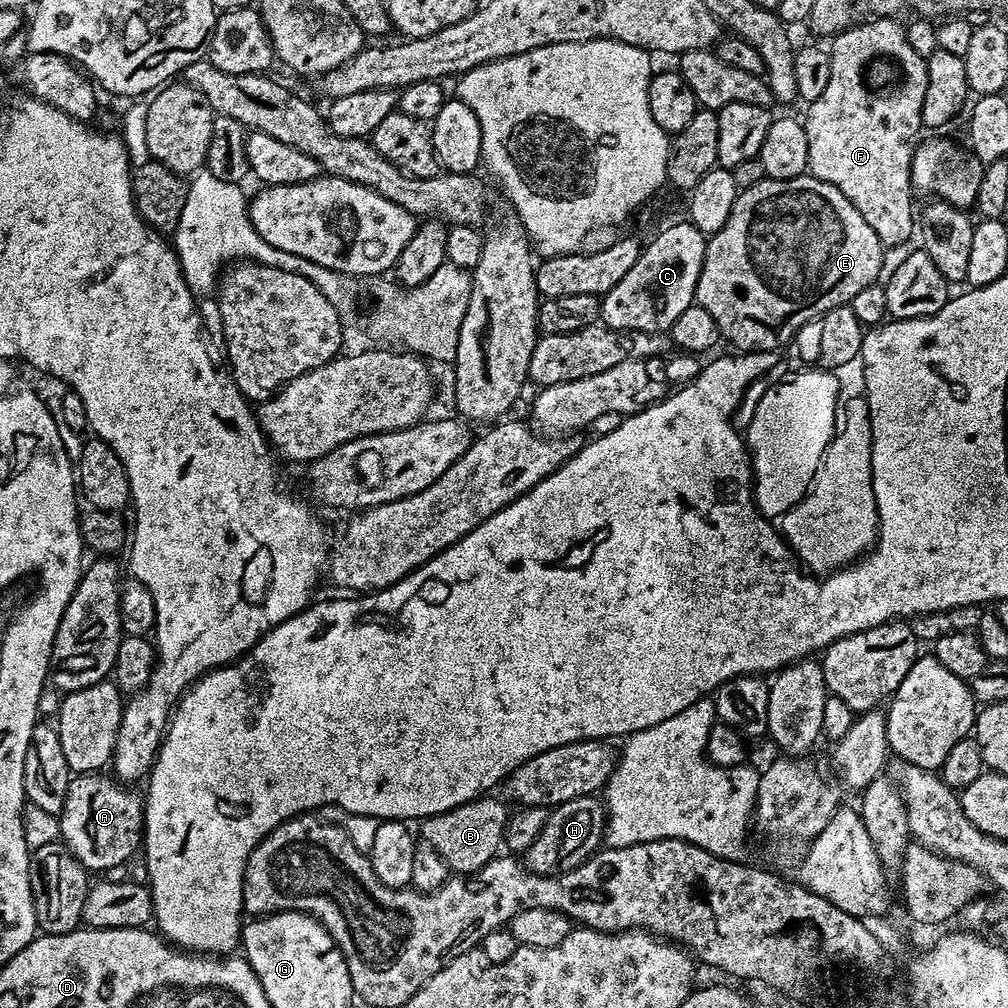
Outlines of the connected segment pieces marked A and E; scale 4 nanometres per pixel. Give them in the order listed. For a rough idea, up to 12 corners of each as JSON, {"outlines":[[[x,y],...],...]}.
{"outlines":[[[76,774],[60,840],[89,873],[137,855],[141,793]],[[810,174],[743,189],[695,303],[776,352],[877,283],[885,245]]]}

